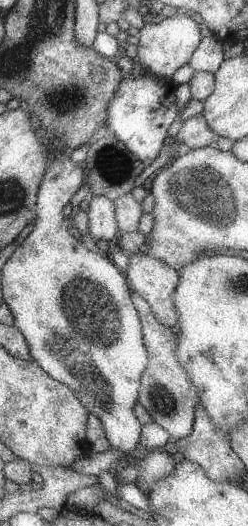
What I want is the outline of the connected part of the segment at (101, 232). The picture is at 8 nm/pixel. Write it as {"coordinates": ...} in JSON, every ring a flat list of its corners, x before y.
{"coordinates":[[94,196,87,211,88,232,94,239,111,241,121,235,117,221,116,203,105,196]]}

